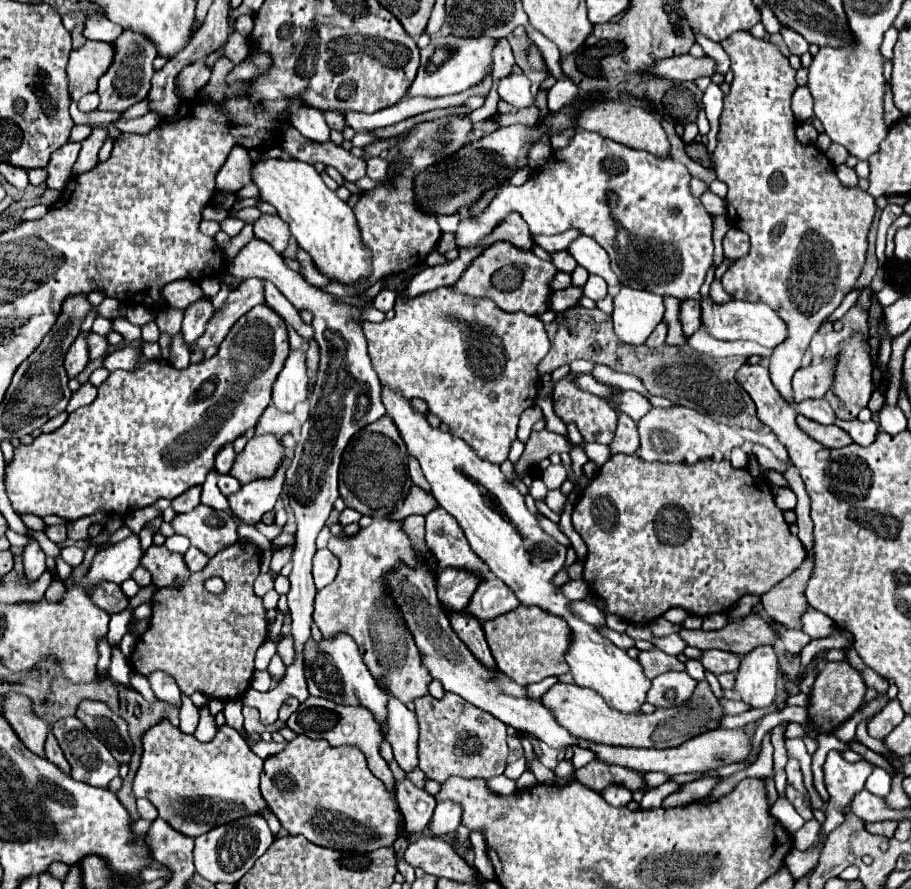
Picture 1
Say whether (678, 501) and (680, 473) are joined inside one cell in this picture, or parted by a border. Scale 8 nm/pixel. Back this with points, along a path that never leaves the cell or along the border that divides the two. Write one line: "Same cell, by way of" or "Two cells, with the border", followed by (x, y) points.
Same cell, by way of (677, 500), (684, 482)

